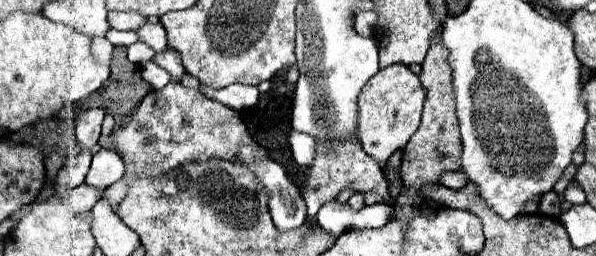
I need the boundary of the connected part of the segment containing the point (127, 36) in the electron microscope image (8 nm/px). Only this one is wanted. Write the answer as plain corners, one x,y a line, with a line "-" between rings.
109,29
107,31
107,39
113,43
113,45
131,45
137,41
137,33
135,31
129,31
129,33
119,33
115,29

